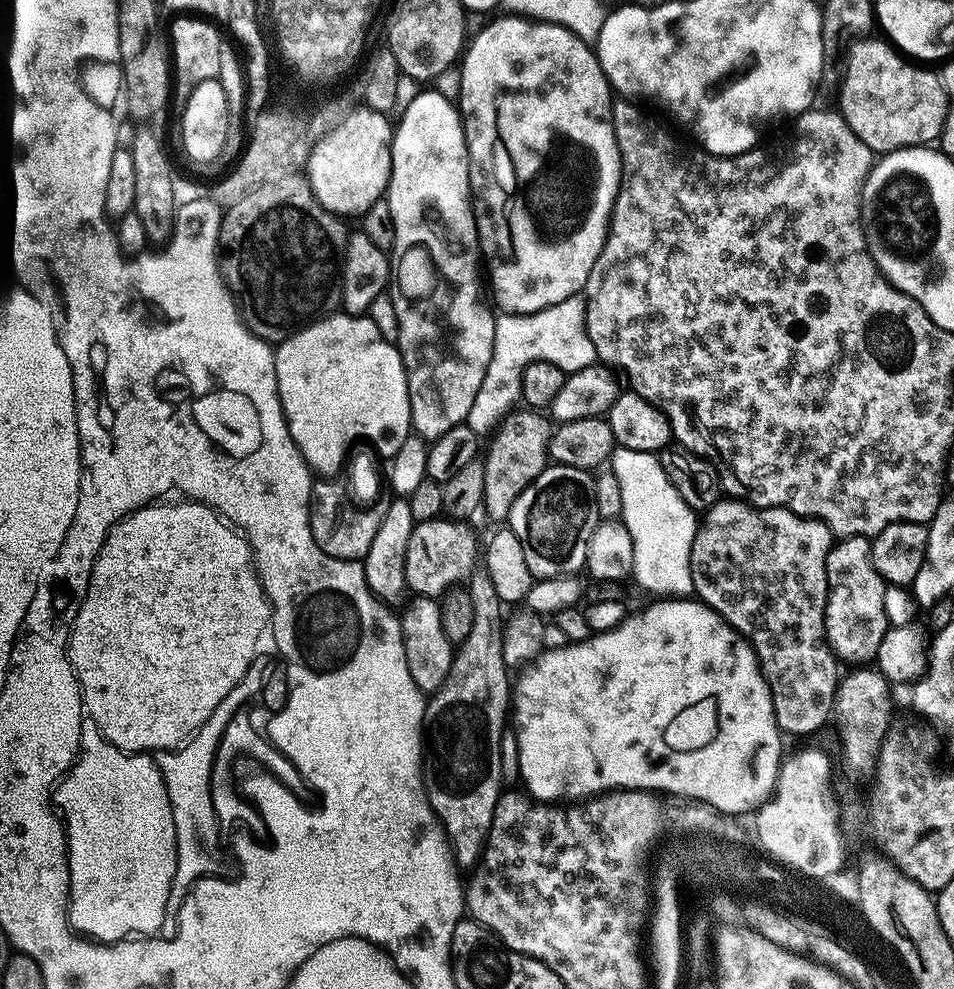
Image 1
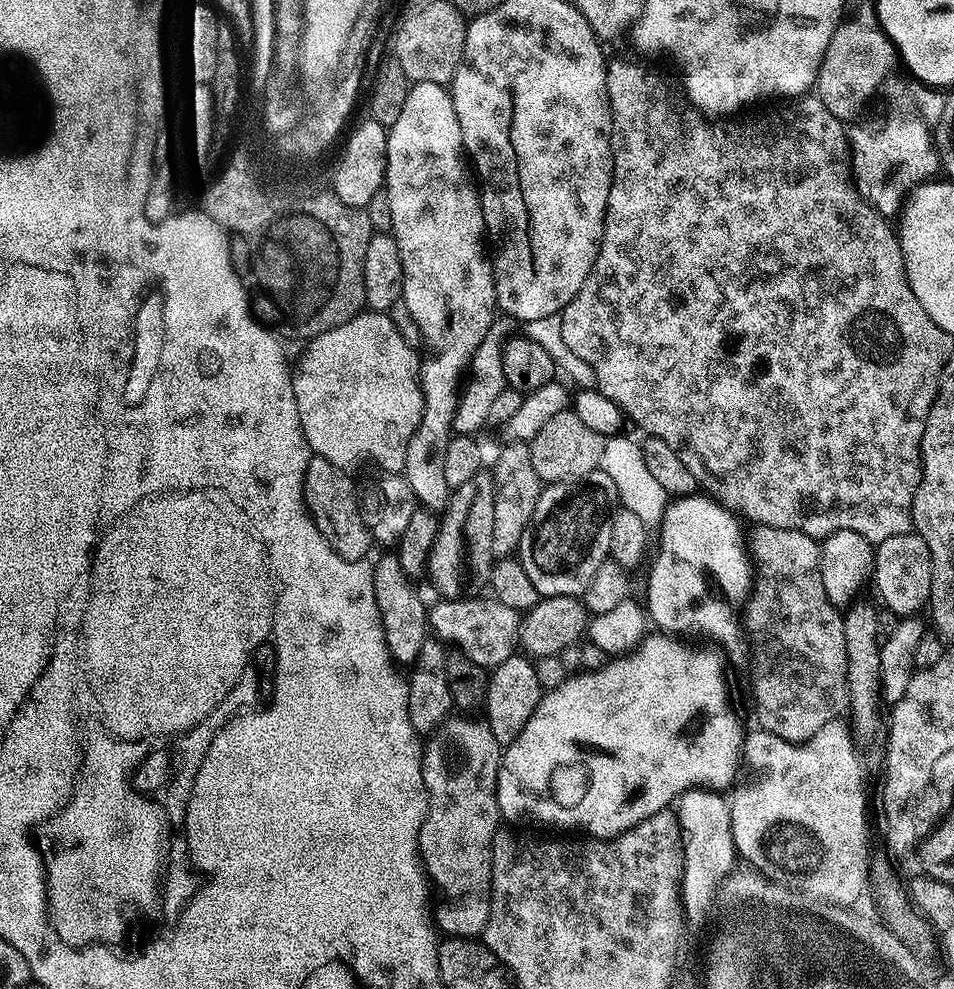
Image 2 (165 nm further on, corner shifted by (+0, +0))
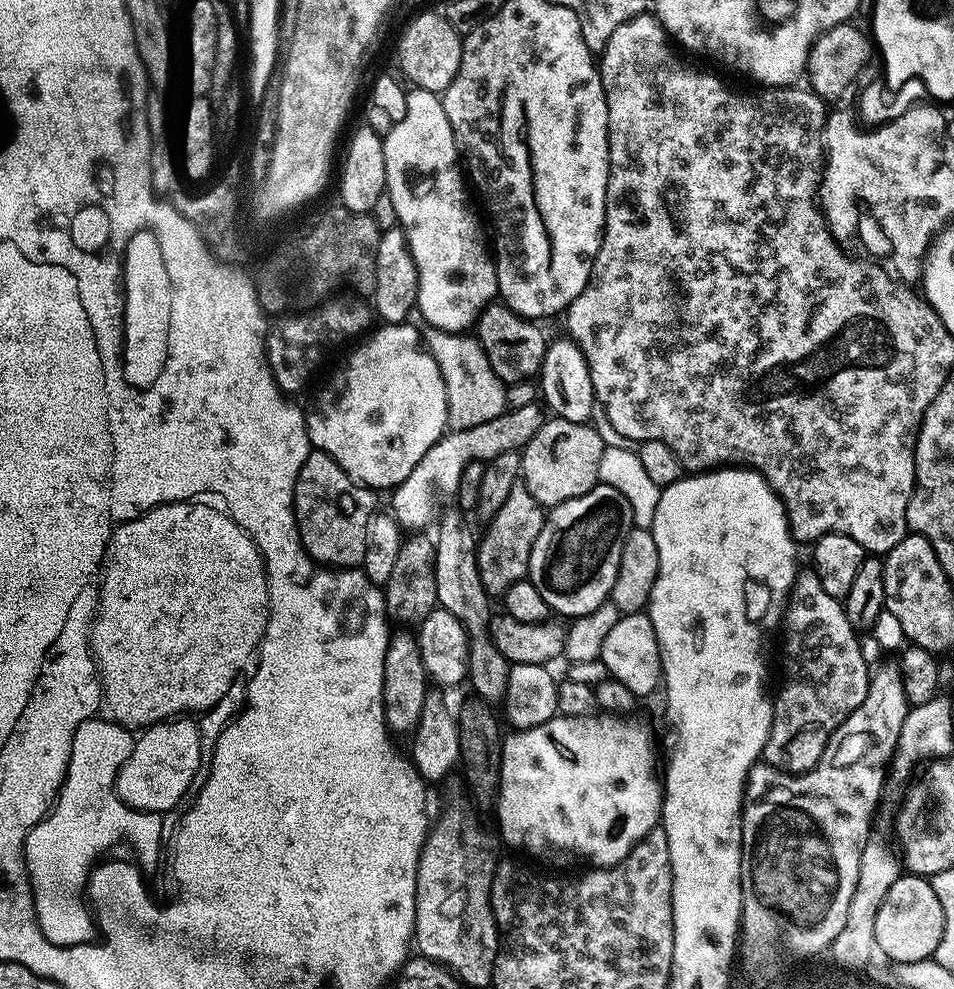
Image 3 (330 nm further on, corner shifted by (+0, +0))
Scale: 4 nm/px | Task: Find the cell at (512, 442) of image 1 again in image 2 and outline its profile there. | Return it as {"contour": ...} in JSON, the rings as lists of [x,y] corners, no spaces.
{"contour":[[[508,442],[508,445],[496,456],[496,465],[490,468],[494,482],[494,540],[492,554],[496,558],[508,558],[519,549],[520,539],[530,522],[530,514],[534,514],[534,506],[538,506],[538,498],[542,481],[534,474],[534,462],[530,462],[530,450],[524,442]]]}

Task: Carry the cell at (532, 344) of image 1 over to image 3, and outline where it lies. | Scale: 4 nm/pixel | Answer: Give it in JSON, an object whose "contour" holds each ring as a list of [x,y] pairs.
{"contour":[[[423,318],[415,321],[420,339],[429,354],[438,362],[444,375],[448,391],[448,428],[469,428],[482,426],[482,422],[490,422],[490,418],[498,418],[509,407],[505,383],[494,374],[490,366],[490,358],[482,350],[480,341],[472,334],[444,332],[435,328]]]}

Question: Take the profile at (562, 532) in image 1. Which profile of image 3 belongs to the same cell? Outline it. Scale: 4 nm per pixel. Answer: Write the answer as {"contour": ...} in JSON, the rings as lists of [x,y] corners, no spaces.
{"contour":[[[597,483],[586,494],[547,509],[542,530],[538,538],[534,538],[534,546],[530,550],[527,579],[531,580],[538,594],[542,594],[553,613],[561,612],[567,618],[590,614],[598,610],[598,606],[609,603],[614,578],[618,578],[618,562],[622,562],[622,546],[633,526],[630,502],[626,502],[614,486]]]}

